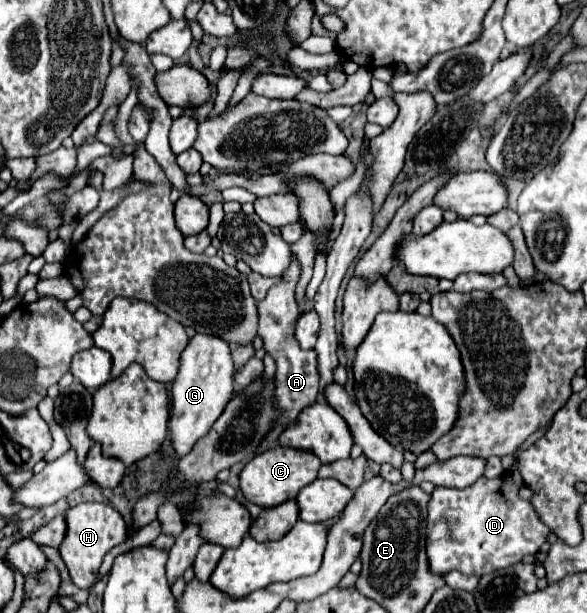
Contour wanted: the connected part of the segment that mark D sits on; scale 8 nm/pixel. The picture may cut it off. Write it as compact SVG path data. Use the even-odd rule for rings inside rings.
M503 472L499 478L483 476L463 490L435 488L429 500L427 522L427 556L431 570L435 574L459 570L463 574L483 576L507 568L523 560L523 556L537 554L551 530L541 522L531 502L519 498L519 488L509 472Z

